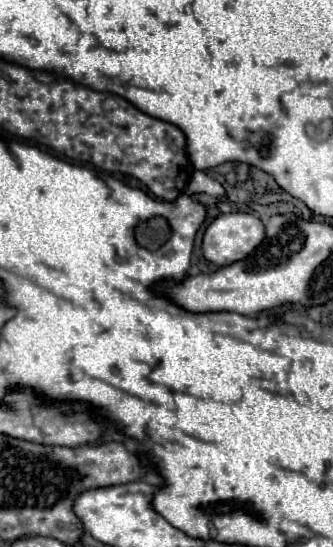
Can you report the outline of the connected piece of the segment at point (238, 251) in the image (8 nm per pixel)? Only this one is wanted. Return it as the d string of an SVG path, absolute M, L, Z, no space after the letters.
M222 213L204 233L204 257L216 265L230 265L252 253L264 239L264 225L252 213Z

